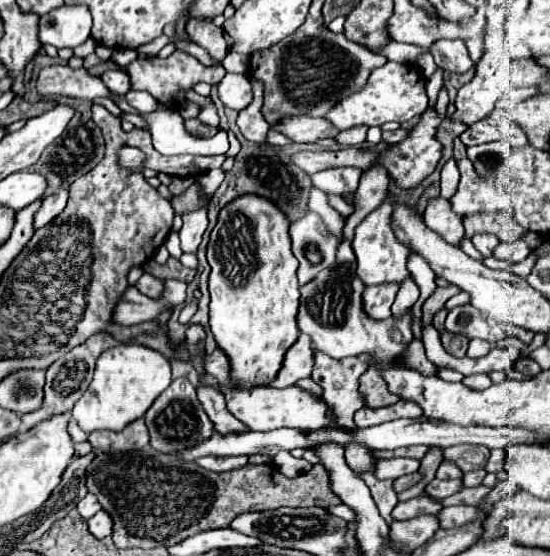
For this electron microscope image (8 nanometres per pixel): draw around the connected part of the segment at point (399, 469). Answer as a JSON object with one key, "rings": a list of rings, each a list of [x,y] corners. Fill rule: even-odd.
{"rings":[[[401,457],[401,459],[381,459],[377,463],[377,477],[379,479],[397,479],[405,473],[417,473],[421,467],[419,459]]]}

